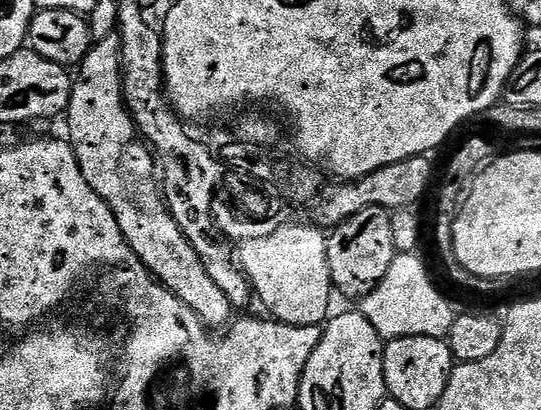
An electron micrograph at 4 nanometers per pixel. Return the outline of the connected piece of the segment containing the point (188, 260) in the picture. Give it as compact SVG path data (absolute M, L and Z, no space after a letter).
M114 34L96 41L90 47L89 53L81 59L75 72L73 89L67 109L69 116L69 133L67 139L73 148L75 158L83 170L83 178L99 198L107 202L111 214L115 214L115 222L119 222L119 230L123 230L123 238L127 246L143 262L143 266L152 274L154 280L159 281L171 294L175 294L199 317L205 327L210 330L221 330L234 319L235 309L232 302L215 284L207 269L200 261L191 242L187 240L178 222L172 217L171 210L165 201L162 181L159 179L159 164L155 159L148 143L139 139L137 126L127 106L121 85L121 37Z

